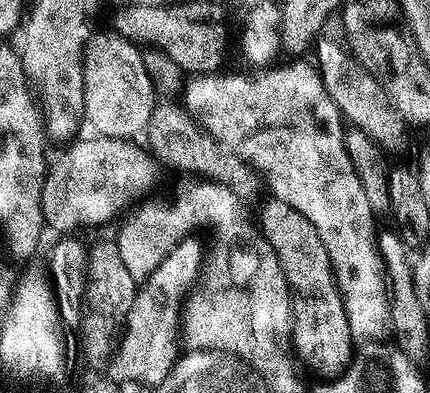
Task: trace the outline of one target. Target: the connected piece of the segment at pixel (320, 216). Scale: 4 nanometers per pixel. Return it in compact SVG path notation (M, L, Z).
M289 60L286 66L274 65L272 68L265 68L260 71L258 78L248 78L245 74L221 74L222 72L214 72L211 74L198 73L196 76L190 77L186 81L183 91L183 105L190 114L196 118L197 123L201 125L203 130L213 137L217 142L222 142L226 150L230 150L235 156L239 156L249 167L256 170L258 175L263 179L266 187L273 189L273 194L278 203L289 207L290 211L297 210L302 215L304 221L309 222L315 232L319 232L319 240L323 240L323 248L327 248L327 256L330 260L330 266L333 269L333 279L337 282L337 291L341 294L343 308L347 314L347 324L351 328L354 339L357 340L381 340L384 334L390 333L390 281L387 277L385 261L382 258L382 252L378 246L378 231L373 231L373 214L375 208L367 200L367 192L363 192L363 184L361 177L355 172L355 168L351 164L349 154L345 151L346 131L341 130L343 125L343 117L341 111L337 109L333 103L331 96L328 95L327 88L321 79L321 71L314 65L312 61L301 62L305 60Z

